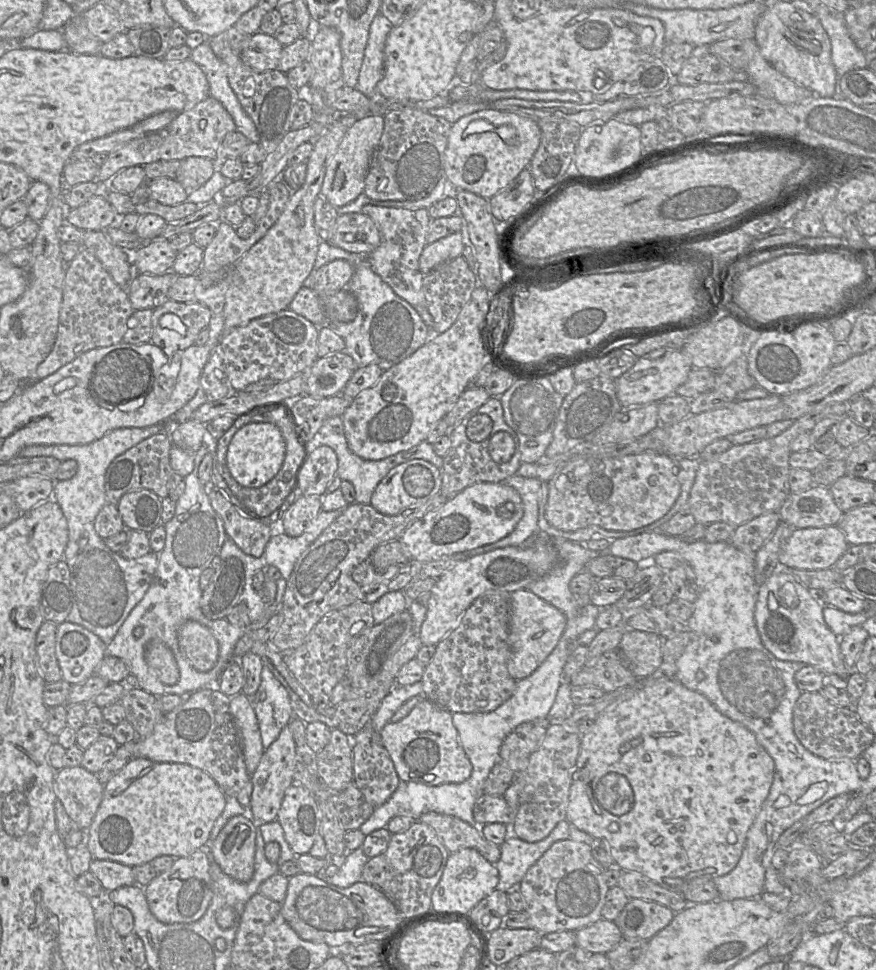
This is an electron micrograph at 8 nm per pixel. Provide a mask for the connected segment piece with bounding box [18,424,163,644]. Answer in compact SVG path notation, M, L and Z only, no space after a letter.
M156 424L144 428L128 427L112 430L102 438L82 445L32 445L23 448L18 456L37 457L50 456L60 461L75 460L78 464L76 474L66 480L54 481L52 498L57 501L67 520L68 542L64 551L63 559L70 570L70 584L72 590L72 609L66 621L78 624L96 634L105 644L112 641L125 619L132 609L141 601L148 590L159 563L159 554L150 551L146 555L137 559L126 559L119 553L112 552L106 546L94 528L94 521L102 509L107 504L104 480L105 473L112 461L123 454L142 440L149 438L163 431L162 424Z

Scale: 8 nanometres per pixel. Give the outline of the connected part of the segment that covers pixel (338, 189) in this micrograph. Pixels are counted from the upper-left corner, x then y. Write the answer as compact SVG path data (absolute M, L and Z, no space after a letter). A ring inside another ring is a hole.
M370 115L356 120L351 125L336 151L331 157L325 172L320 195L334 207L341 207L353 202L364 192L365 179L370 160L378 146L384 130L384 115Z

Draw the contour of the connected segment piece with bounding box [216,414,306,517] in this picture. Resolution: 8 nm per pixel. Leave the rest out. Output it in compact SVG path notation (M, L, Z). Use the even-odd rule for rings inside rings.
M254 414L246 416L238 415L233 425L227 430L227 432L222 437L219 438L217 442L216 460L221 475L223 476L229 489L233 492L234 496L249 510L254 512L257 516L267 517L271 515L273 512L275 512L277 509L279 509L279 507L282 505L286 497L295 490L297 485L297 473L299 468L303 464L305 446L306 445L299 440L296 434L295 423L290 424L285 418L276 416L275 420L271 417L257 417ZM265 420L272 420L273 424L275 424L279 428L285 440L285 448L286 448L285 458L279 472L268 483L259 488L243 487L235 481L235 479L231 476L229 469L227 467L226 456L227 456L228 447L233 436L240 428L250 423L262 422Z

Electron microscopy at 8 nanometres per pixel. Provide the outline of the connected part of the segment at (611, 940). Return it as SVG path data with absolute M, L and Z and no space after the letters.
M603 918L578 929L575 933L576 946L593 954L606 954L624 939L616 923Z

